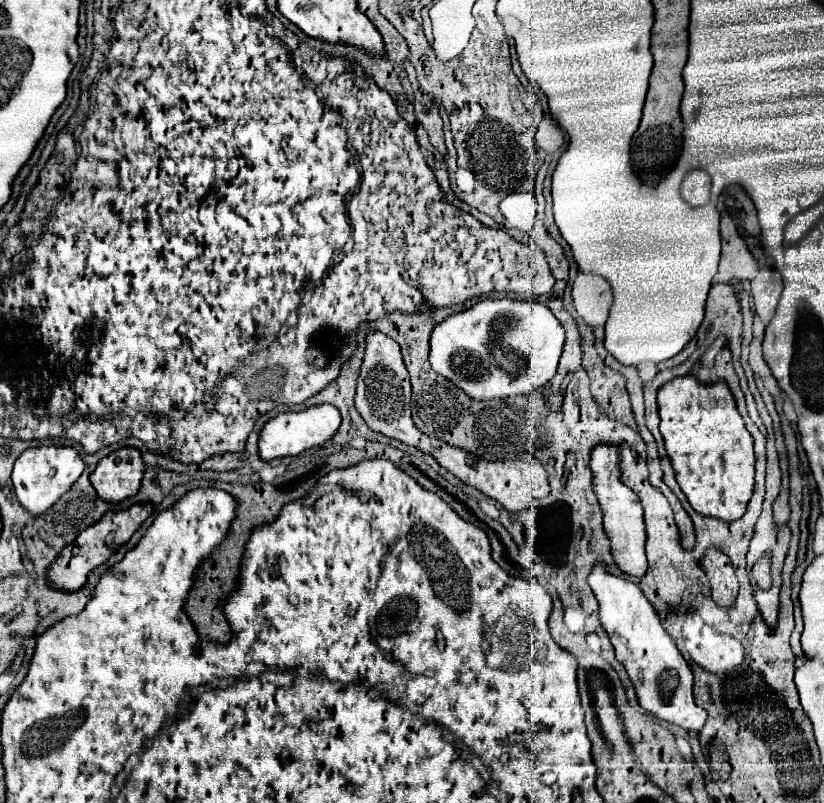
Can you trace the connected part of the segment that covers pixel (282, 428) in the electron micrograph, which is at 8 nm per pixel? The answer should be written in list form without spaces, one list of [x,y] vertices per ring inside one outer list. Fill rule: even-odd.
[[[330,404],[312,406],[300,412],[282,412],[276,418],[268,420],[260,432],[260,440],[258,440],[260,458],[274,460],[274,458],[284,458],[284,456],[298,456],[304,450],[310,450],[328,442],[336,434],[338,428],[340,428],[340,412]]]

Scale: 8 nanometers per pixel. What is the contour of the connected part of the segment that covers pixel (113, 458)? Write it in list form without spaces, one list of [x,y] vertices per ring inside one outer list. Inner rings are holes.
[[[120,448],[102,458],[90,474],[90,482],[104,502],[120,502],[140,488],[144,462],[136,448]]]

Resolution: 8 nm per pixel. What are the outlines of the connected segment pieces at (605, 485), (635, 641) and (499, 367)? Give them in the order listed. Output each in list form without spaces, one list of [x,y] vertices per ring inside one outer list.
[[[596,446],[592,450],[592,460],[590,460],[590,468],[594,474],[594,492],[598,496],[598,502],[604,510],[604,528],[608,532],[610,538],[610,546],[612,546],[612,556],[618,564],[618,568],[626,574],[632,576],[644,576],[646,574],[646,556],[644,556],[644,524],[642,524],[642,508],[640,508],[640,500],[636,500],[636,494],[626,488],[620,480],[620,472],[618,472],[618,452],[616,448],[610,446]]]
[[[596,560],[588,584],[600,604],[600,622],[614,646],[616,660],[620,660],[634,684],[640,706],[660,720],[682,726],[688,732],[698,732],[704,726],[706,712],[694,704],[692,696],[692,670],[682,658],[674,640],[662,628],[654,606],[646,600],[644,592],[620,576],[612,576],[602,560]]]
[[[482,300],[474,308],[448,316],[436,324],[430,336],[430,364],[432,370],[448,378],[454,386],[464,390],[474,400],[524,396],[548,384],[554,374],[564,346],[564,328],[558,318],[540,302],[520,300]]]

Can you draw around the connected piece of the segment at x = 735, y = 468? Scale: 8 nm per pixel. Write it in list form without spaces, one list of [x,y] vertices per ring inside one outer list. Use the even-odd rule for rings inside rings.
[[[692,374],[670,380],[658,390],[660,434],[690,506],[704,516],[734,522],[744,516],[754,492],[754,440],[738,414],[724,380],[702,384]]]

